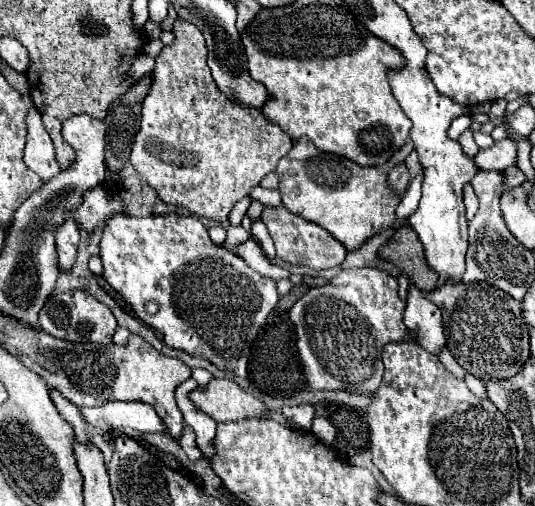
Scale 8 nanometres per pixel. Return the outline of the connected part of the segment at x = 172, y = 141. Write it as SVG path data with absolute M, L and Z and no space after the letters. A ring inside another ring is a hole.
M178 18L172 32L174 42L170 46L164 46L156 56L152 86L142 102L142 122L138 134L134 136L130 164L158 192L162 202L182 206L196 216L204 216L222 224L226 222L232 206L240 198L248 196L250 190L258 186L262 176L276 170L280 156L284 156L292 148L292 140L286 132L280 130L280 126L264 120L260 110L230 100L224 92L218 90L206 64L204 36L194 24Z

